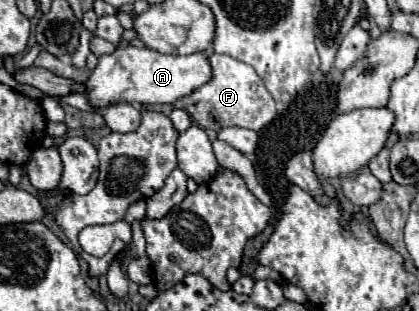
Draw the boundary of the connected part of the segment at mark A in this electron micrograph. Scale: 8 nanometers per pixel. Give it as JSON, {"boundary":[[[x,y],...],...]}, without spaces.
{"boundary":[[[116,47],[114,53],[102,55],[98,59],[96,69],[86,79],[88,103],[96,109],[110,107],[114,103],[140,103],[140,105],[156,105],[156,103],[176,103],[184,95],[192,93],[200,85],[208,83],[212,77],[212,67],[204,53],[192,55],[164,55],[152,51],[148,47]]]}

